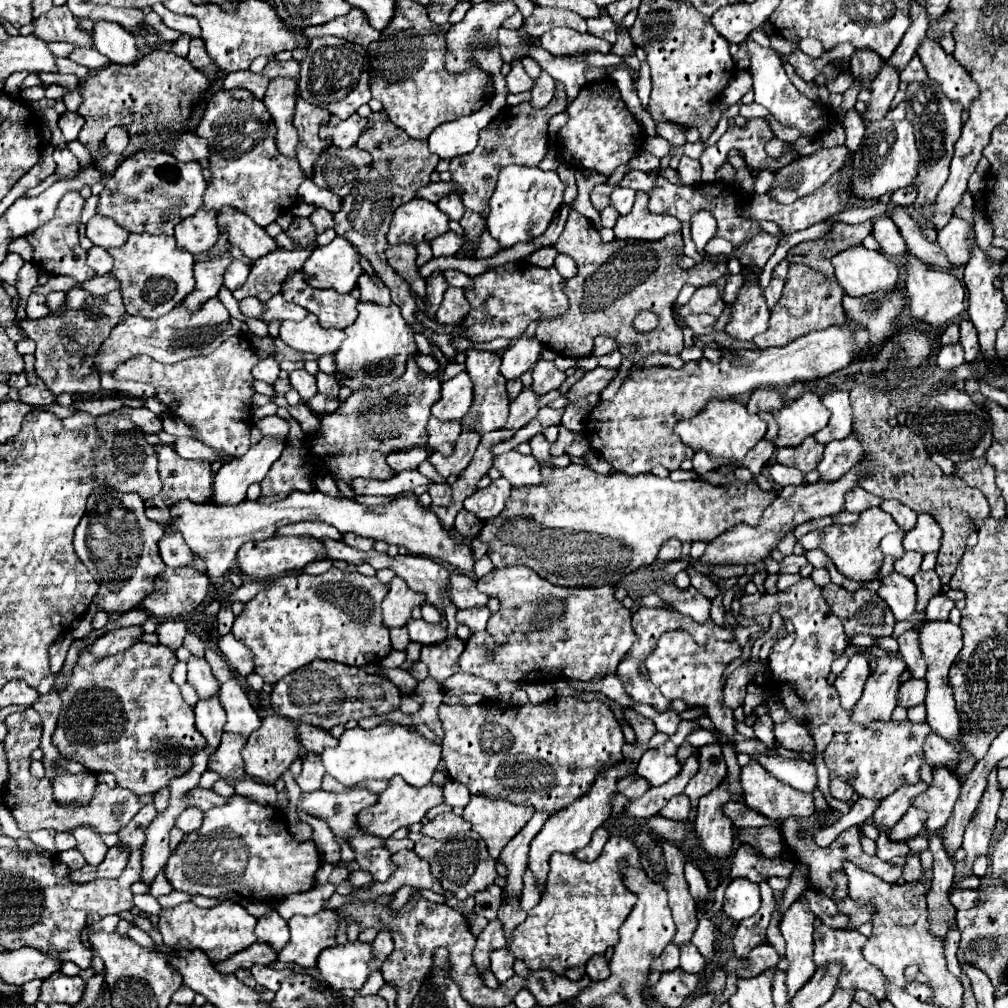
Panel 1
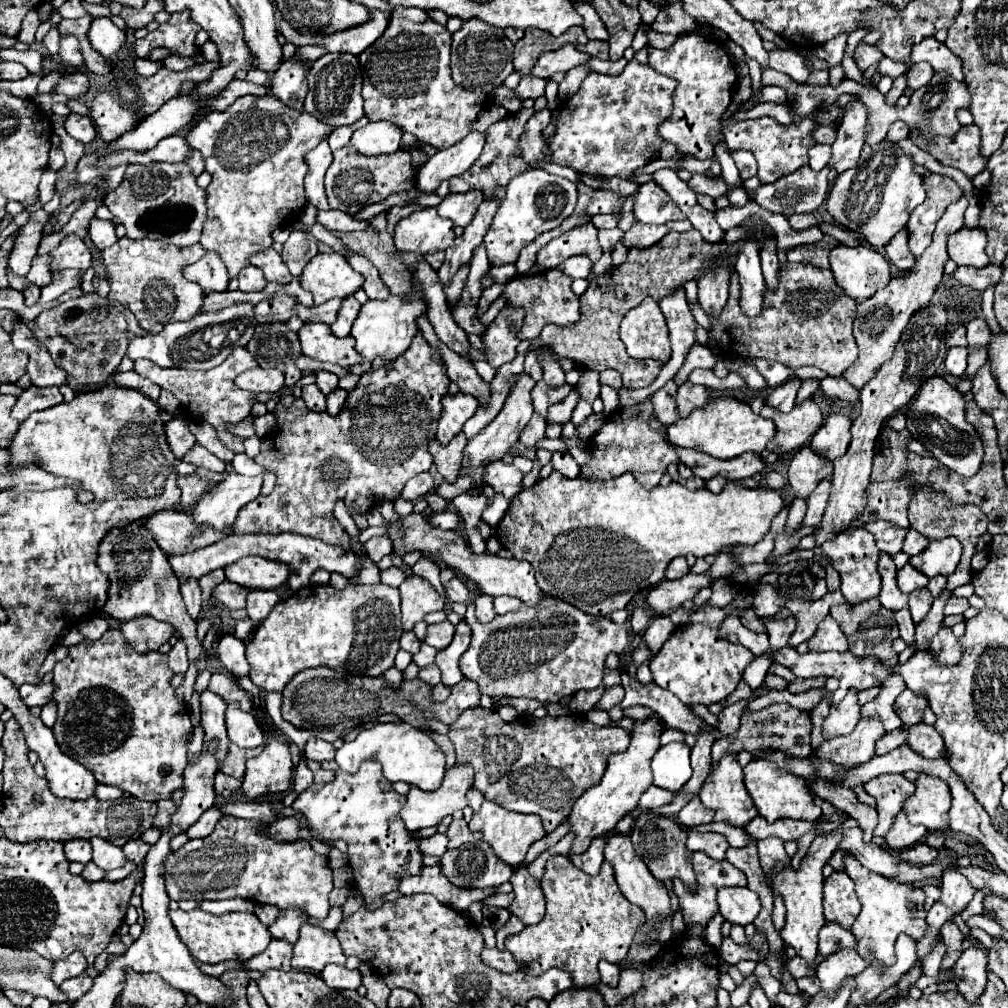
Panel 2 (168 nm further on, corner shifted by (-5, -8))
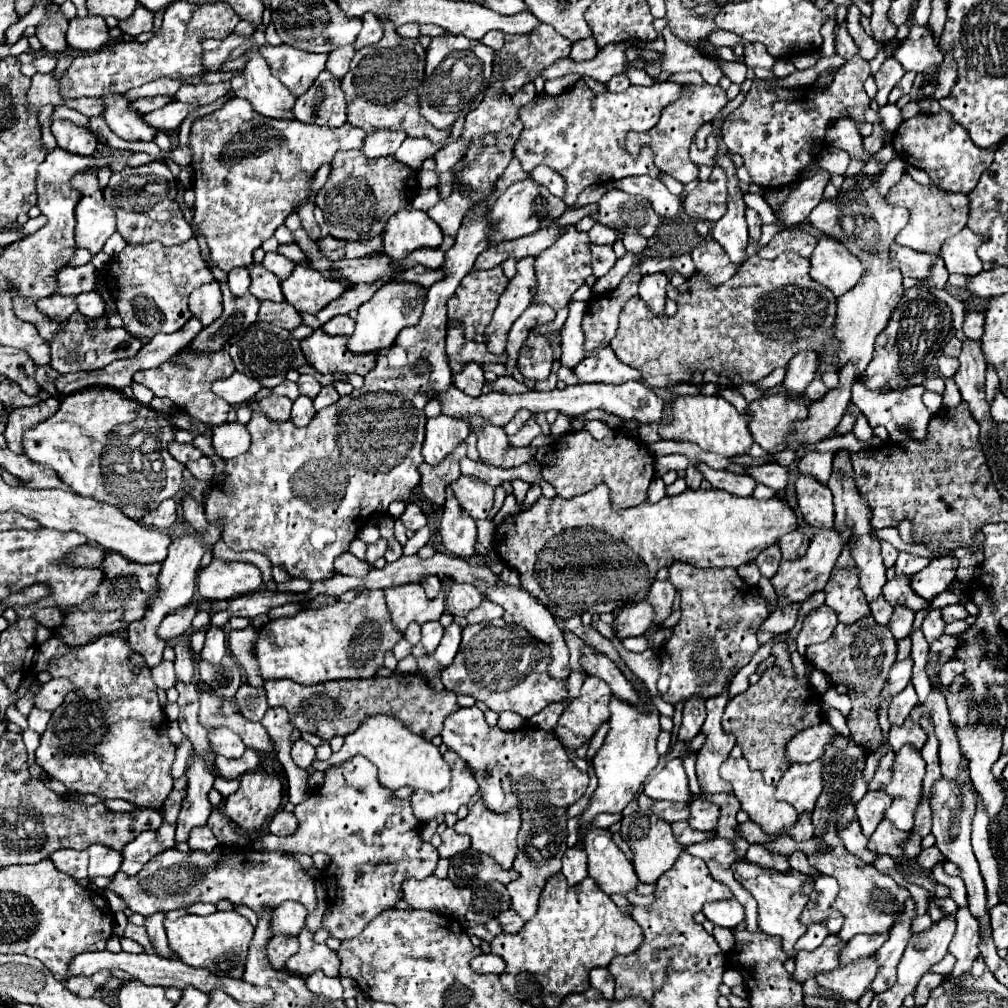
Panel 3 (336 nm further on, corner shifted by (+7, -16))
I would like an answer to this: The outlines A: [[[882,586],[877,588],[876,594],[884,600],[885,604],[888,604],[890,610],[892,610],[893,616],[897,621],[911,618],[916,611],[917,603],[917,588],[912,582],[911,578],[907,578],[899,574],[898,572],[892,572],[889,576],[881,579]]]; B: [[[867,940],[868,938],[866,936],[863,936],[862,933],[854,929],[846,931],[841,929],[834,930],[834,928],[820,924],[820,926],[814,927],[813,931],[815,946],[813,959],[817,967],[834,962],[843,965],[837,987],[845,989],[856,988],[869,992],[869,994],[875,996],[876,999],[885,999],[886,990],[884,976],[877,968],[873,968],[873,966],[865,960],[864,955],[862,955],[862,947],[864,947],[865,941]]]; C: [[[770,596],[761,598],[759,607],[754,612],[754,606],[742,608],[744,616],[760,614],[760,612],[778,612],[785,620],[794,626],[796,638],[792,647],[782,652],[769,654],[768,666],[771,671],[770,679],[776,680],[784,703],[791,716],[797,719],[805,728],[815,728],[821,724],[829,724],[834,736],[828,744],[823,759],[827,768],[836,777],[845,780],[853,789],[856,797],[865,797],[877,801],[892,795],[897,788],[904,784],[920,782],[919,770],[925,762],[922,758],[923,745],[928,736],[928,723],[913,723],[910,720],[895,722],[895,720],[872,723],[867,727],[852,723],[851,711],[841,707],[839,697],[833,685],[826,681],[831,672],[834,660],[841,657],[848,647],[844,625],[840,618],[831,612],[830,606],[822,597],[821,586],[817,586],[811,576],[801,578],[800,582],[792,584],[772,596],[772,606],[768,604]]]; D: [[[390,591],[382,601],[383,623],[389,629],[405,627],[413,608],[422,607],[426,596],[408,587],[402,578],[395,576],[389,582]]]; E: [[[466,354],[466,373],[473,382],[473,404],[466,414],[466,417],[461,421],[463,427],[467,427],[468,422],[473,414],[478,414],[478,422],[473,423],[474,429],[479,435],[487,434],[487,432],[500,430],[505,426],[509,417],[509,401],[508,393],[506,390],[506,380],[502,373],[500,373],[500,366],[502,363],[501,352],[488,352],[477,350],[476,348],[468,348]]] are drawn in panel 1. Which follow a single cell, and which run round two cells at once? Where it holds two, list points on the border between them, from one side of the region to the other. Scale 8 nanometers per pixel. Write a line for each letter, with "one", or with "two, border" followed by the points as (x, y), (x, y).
A: one
B: one
C: one
D: one
E: one

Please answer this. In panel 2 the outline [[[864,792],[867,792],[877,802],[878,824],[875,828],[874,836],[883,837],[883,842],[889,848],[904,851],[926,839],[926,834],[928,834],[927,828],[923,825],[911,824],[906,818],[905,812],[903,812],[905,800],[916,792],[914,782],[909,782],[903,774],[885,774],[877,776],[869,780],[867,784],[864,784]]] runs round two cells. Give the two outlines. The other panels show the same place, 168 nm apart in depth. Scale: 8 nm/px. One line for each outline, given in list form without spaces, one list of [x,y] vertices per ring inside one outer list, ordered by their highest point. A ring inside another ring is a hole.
[[[885,774],[864,784],[864,792],[877,802],[878,824],[874,836],[884,838],[897,814],[903,811],[905,800],[916,792],[916,787],[903,774]]]
[[[905,812],[897,814],[893,826],[886,832],[883,842],[893,850],[904,851],[926,839],[927,828],[923,825],[913,825],[906,818]]]

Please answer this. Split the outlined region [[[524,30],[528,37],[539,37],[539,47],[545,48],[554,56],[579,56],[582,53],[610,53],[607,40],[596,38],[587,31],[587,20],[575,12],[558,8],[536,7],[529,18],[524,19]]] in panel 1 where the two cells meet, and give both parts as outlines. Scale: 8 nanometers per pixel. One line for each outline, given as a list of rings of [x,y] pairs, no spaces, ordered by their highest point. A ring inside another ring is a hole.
[[[536,7],[529,18],[524,19],[524,30],[528,37],[540,37],[549,30],[566,27],[580,33],[587,32],[587,20],[575,12],[558,8]]]
[[[566,27],[553,28],[539,37],[539,47],[545,48],[554,56],[579,56],[582,53],[610,53],[611,45],[607,40],[595,35],[577,32]]]

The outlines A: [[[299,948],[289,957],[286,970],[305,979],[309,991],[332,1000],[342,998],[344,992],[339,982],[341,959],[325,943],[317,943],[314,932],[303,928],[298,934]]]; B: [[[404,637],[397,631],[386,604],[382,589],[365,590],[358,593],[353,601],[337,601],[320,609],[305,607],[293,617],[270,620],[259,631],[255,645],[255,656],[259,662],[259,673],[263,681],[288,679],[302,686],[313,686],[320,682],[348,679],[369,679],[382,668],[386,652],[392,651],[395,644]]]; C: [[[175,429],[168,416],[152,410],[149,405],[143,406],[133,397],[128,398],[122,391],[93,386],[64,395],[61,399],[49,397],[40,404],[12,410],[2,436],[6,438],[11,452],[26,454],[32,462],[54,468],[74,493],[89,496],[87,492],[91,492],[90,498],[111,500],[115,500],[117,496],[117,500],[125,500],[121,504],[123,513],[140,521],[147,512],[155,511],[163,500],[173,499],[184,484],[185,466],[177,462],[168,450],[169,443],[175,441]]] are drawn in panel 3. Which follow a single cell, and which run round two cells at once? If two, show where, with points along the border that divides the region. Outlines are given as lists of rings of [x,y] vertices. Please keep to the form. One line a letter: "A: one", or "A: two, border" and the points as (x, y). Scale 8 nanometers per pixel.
A: two, border (337, 977), (329, 976), (321, 970), (316, 970), (304, 978)
B: one
C: two, border (60, 399), (59, 406), (54, 413), (36, 423), (23, 434), (22, 446), (25, 453)

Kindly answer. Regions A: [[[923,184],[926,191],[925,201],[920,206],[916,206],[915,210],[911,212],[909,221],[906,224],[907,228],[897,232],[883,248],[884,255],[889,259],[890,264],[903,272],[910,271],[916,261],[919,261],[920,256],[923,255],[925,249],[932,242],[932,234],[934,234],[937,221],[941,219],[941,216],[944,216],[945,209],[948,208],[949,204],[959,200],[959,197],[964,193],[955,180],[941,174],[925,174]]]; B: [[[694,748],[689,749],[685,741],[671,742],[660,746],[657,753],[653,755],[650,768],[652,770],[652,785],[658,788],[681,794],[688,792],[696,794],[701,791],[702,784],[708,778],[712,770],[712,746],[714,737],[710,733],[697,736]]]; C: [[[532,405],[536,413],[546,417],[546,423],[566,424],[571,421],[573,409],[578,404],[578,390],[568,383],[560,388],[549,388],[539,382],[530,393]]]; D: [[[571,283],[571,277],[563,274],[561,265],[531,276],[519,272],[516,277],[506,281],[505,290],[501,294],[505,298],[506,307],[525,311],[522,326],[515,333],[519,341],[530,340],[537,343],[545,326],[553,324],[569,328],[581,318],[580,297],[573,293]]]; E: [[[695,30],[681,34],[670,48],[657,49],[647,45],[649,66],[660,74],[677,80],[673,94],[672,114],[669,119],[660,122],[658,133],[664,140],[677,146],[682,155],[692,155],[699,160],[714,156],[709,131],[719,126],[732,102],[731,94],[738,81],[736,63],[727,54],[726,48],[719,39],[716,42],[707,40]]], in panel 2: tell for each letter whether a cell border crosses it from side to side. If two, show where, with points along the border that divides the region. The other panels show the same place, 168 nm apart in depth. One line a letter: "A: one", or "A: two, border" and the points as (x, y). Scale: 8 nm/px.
A: two, border (907, 228), (908, 247), (915, 261)
B: two, border (690, 749), (689, 764), (691, 774), (678, 792)
C: two, border (573, 388), (563, 399), (557, 403), (554, 402), (548, 408), (545, 413), (546, 416)
D: one
E: one

